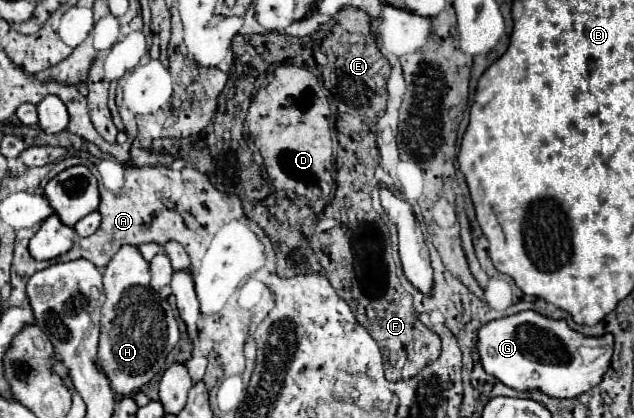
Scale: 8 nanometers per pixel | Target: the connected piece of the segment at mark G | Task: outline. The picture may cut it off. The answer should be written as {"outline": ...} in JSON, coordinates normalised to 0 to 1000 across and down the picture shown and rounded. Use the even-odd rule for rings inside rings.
{"outline":[[[828,742],[828,746],[806,751],[806,756],[765,775],[756,789],[752,833],[756,833],[756,852],[759,852],[759,871],[765,890],[790,909],[797,923],[806,923],[815,933],[847,928],[872,952],[907,952],[951,909],[967,852],[967,804],[961,794],[954,804],[920,804],[916,794],[897,785],[897,775],[888,761],[875,766],[844,742]]]}

